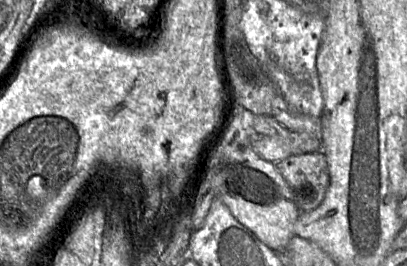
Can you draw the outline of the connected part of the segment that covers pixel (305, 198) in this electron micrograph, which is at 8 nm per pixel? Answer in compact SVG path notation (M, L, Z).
M322 150L289 156L275 162L275 166L291 189L300 212L314 210L322 203L330 183L328 164Z

